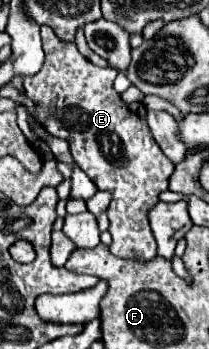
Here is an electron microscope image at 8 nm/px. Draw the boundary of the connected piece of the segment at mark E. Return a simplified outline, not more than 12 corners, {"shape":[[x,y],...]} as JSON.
{"shape":[[41,28],[23,82],[51,136],[109,190],[119,258],[149,262],[147,212],[173,162],[145,114],[75,44]]}

